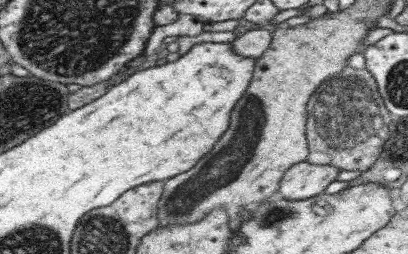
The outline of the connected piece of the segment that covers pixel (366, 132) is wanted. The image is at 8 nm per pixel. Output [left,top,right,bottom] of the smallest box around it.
[306,67,392,171]

